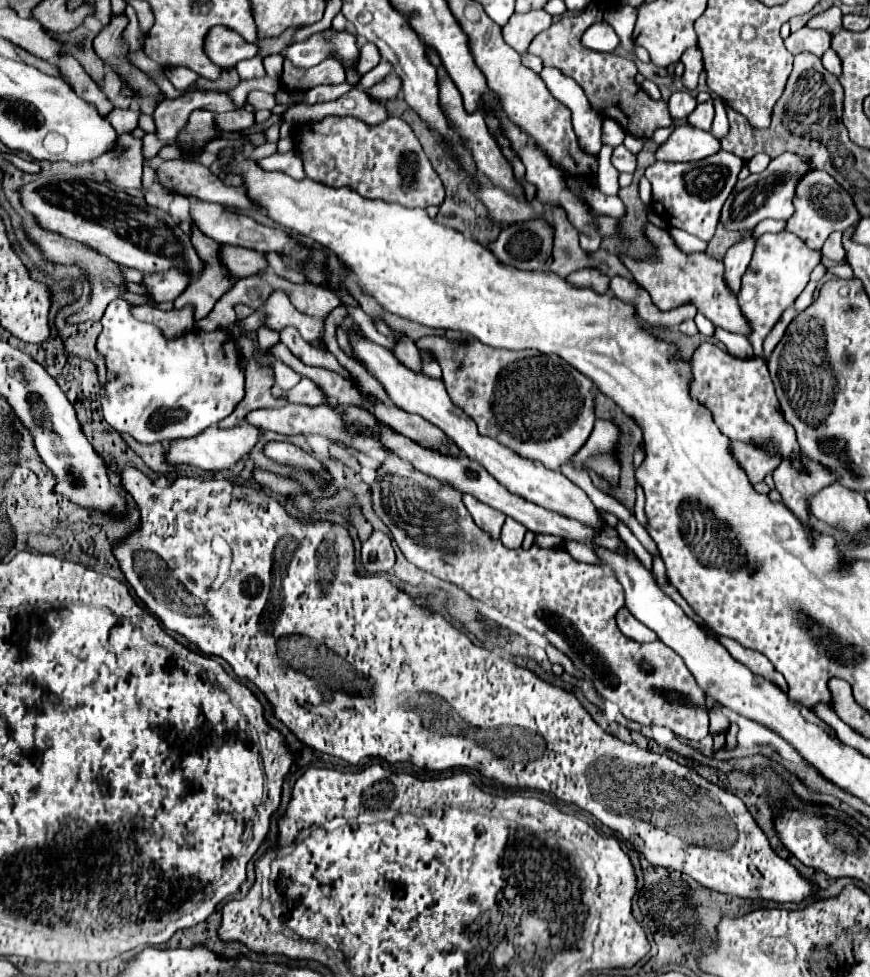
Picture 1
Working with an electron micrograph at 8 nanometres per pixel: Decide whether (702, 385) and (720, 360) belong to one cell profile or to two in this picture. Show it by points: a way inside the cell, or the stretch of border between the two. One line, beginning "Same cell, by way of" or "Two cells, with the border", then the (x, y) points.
Same cell, by way of (709, 370)

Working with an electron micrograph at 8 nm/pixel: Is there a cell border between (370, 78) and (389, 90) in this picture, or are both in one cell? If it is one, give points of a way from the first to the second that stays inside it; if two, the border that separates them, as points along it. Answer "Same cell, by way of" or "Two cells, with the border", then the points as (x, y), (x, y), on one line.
Two cells, with the border (364, 90), (366, 88), (373, 87), (373, 85), (376, 85), (377, 83), (379, 83), (379, 81), (382, 81), (390, 72), (393, 71)

